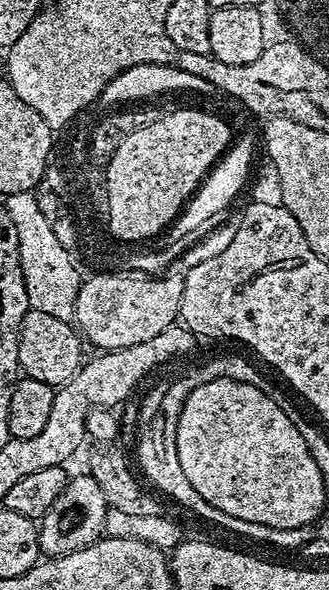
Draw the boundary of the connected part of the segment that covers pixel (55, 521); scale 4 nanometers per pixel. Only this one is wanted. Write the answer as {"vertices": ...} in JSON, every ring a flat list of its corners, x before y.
{"vertices":[[89,473,74,475,37,524,39,552,46,557,67,555,98,542,104,535,107,510,106,495,93,477]]}

